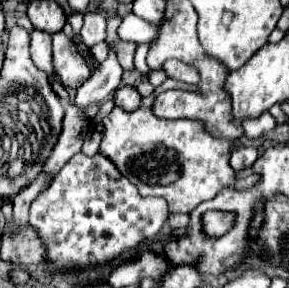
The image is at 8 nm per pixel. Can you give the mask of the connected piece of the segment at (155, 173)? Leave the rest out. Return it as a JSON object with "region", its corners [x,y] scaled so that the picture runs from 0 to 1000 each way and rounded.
{"region":[[[578,274],[564,295],[540,302],[516,330],[488,351],[474,385],[426,385],[426,378],[391,378],[363,413],[356,413],[356,483],[349,483],[349,524],[412,580],[412,594],[446,615],[446,628],[460,628],[460,642],[474,642],[481,670],[495,684],[564,684],[585,705],[585,740],[654,740],[661,726],[675,726],[696,698],[730,691],[751,677],[751,663],[765,663],[779,642],[820,660],[858,656],[900,628],[900,608],[875,604],[848,622],[817,625],[813,594],[792,573],[792,490],[765,490],[744,476],[723,476],[709,462],[709,448],[696,448],[689,420],[661,420],[661,413],[564,413],[543,406],[529,392],[529,358],[536,337],[557,319],[592,309],[657,313],[657,295],[630,281]]]}

